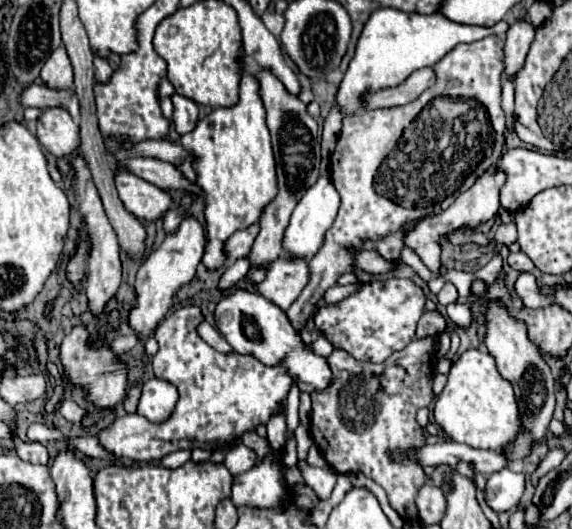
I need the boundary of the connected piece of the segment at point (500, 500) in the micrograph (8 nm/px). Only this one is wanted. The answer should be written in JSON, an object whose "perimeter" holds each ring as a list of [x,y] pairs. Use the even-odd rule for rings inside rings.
{"perimeter":[[[501,469],[487,477],[485,485],[485,503],[495,511],[513,511],[523,495],[525,475],[511,469]]]}

